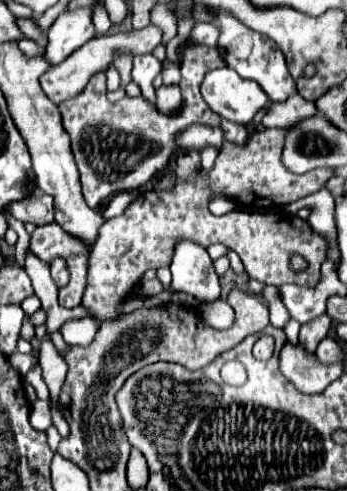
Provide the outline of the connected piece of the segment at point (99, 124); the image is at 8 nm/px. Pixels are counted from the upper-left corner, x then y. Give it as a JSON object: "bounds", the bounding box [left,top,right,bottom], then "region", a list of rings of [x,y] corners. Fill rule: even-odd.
{"bounds":[60,40,226,208],"region":[[[192,40],[186,42],[180,60],[180,92],[182,106],[176,114],[164,114],[156,104],[148,102],[144,96],[122,98],[118,102],[108,102],[106,98],[106,76],[104,72],[94,74],[88,86],[76,96],[60,104],[60,114],[64,130],[72,138],[72,154],[76,158],[82,182],[82,194],[90,208],[100,208],[114,192],[138,190],[156,172],[164,170],[178,150],[176,138],[192,124],[220,126],[220,116],[212,114],[208,104],[200,98],[200,82],[206,72],[216,68],[226,68],[226,60],[220,56],[218,48],[206,48]]]}

